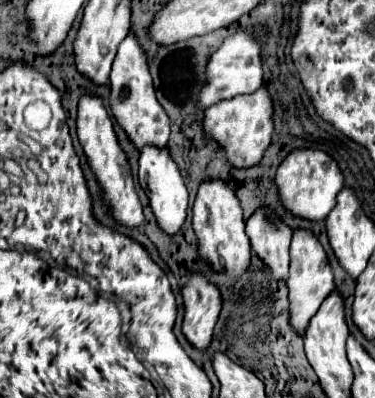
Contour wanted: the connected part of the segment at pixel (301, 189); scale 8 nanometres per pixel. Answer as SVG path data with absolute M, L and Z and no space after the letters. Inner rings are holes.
M303 149L287 155L287 159L277 169L275 183L281 205L287 209L287 213L309 221L323 221L335 207L337 193L343 189L343 175L337 163L323 151Z

